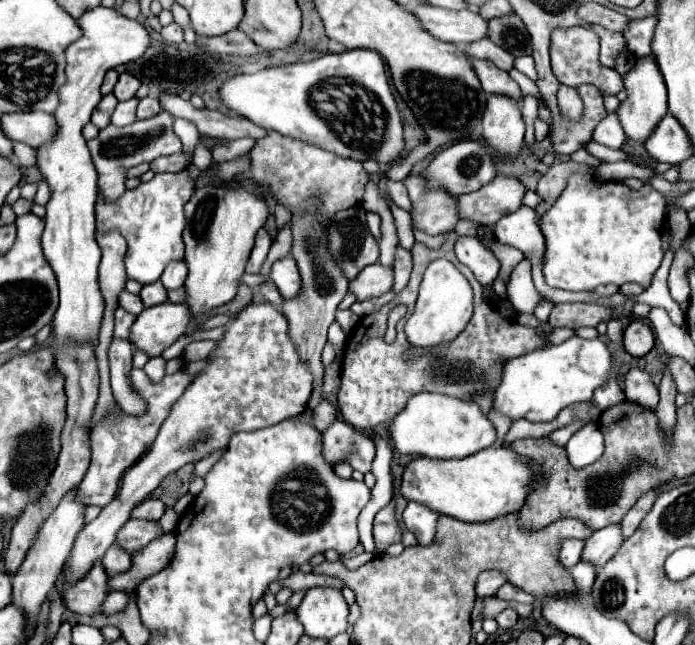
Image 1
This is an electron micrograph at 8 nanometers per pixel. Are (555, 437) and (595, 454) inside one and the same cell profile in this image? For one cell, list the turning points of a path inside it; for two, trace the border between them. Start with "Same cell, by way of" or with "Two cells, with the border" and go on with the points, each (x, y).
Two cells, with the border (568, 446), (571, 436), (573, 436), (573, 434), (575, 434), (575, 432), (577, 432), (577, 430), (579, 430), (579, 428), (582, 428), (584, 425)

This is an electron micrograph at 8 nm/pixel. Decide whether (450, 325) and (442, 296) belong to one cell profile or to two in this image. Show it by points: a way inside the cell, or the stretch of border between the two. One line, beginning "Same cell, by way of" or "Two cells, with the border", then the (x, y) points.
Same cell, by way of (456, 316)

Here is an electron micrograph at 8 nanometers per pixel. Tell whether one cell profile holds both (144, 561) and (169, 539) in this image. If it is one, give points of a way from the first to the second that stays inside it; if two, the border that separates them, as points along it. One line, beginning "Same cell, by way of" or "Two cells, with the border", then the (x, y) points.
Same cell, by way of (158, 552)

